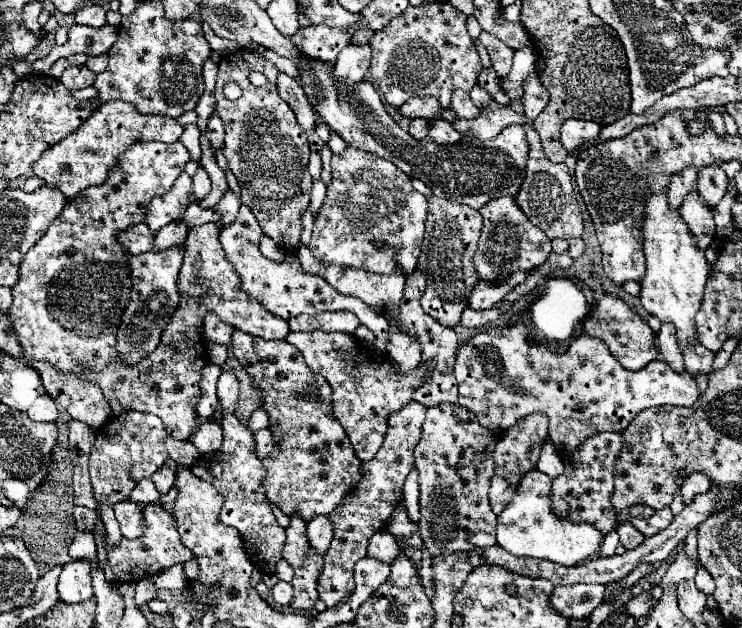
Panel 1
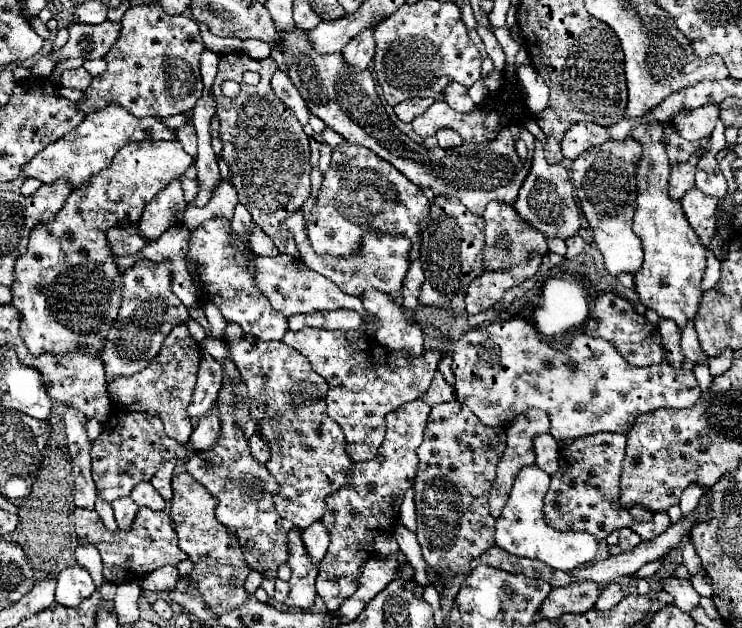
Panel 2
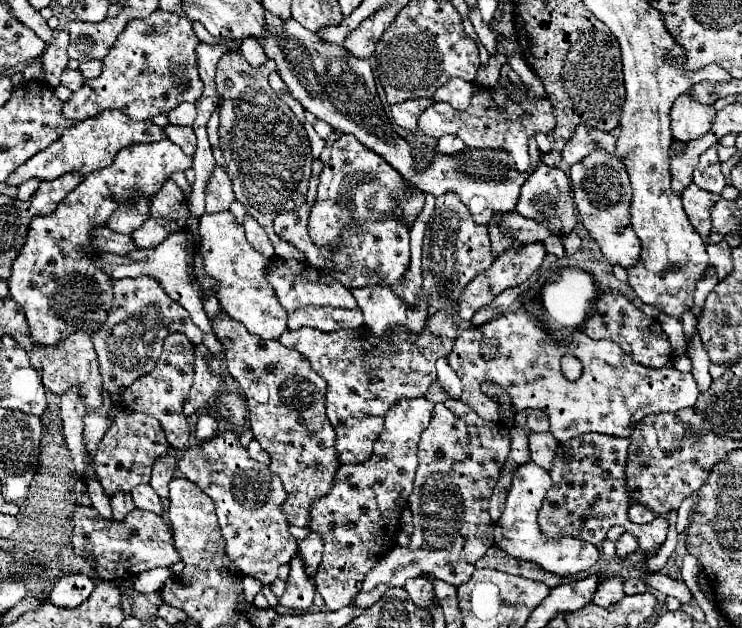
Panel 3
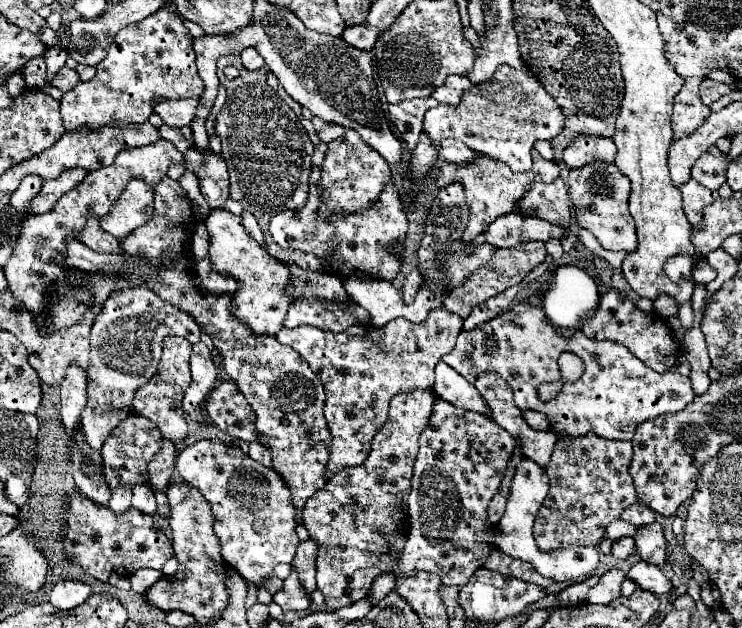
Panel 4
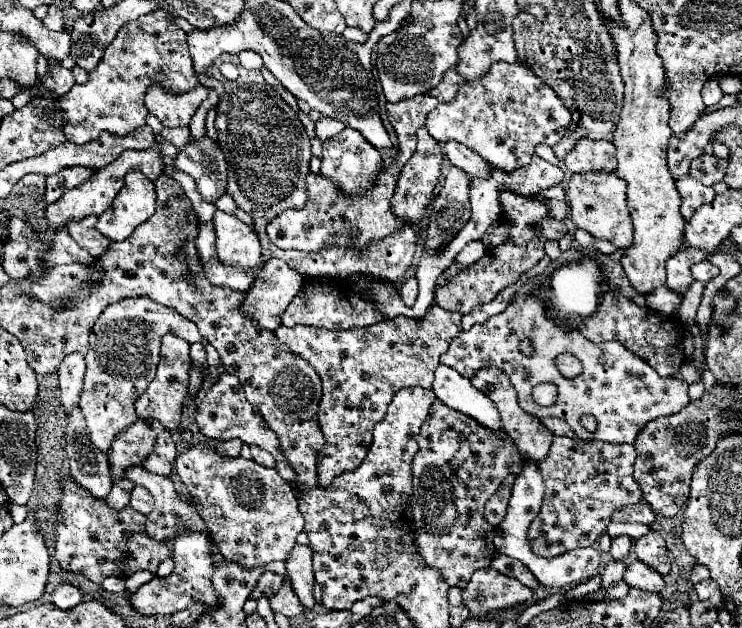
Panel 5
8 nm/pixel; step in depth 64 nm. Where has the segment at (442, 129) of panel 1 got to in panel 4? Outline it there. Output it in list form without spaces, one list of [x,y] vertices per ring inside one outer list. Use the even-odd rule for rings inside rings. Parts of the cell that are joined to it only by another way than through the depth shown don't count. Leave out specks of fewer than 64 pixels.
[[[446,138],[440,142],[440,154],[450,164],[470,164],[472,158],[476,158],[476,152],[470,150],[464,142],[456,138]]]

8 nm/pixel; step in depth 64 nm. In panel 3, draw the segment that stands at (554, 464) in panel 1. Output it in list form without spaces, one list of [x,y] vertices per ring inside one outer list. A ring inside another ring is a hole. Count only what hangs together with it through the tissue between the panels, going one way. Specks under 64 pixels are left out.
[[[532,432],[528,434],[528,448],[530,448],[530,458],[544,470],[552,468],[552,458],[554,450],[558,446],[558,440],[550,432]]]

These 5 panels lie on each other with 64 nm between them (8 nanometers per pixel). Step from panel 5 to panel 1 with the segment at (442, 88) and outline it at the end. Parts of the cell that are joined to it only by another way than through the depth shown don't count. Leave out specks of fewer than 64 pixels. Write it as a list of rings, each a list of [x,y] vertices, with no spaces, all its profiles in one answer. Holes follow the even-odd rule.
[[[456,90],[454,94],[452,94],[452,110],[460,116],[460,118],[476,118],[478,114],[480,114],[480,110],[472,104],[472,100],[470,100],[470,96],[466,94],[466,92],[460,92],[460,90]]]

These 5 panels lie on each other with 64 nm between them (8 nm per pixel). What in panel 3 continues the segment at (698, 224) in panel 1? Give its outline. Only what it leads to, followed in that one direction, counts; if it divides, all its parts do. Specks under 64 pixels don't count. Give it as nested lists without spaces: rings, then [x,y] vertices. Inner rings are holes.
[[[690,184],[682,192],[682,202],[684,202],[684,210],[688,214],[688,220],[690,220],[690,224],[694,226],[694,230],[704,240],[708,240],[708,236],[710,236],[710,228],[712,228],[710,210],[712,210],[712,206],[716,204],[718,198],[720,198],[718,194],[704,192],[696,184]]]

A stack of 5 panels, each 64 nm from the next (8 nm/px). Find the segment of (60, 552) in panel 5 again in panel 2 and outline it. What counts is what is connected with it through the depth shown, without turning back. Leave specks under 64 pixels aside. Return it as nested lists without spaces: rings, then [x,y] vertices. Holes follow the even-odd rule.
[[[76,508],[74,530],[78,544],[86,544],[86,542],[96,544],[104,564],[104,578],[112,584],[124,584],[124,580],[138,582],[146,572],[152,572],[166,564],[176,566],[178,562],[186,560],[186,554],[178,548],[178,538],[172,528],[172,520],[166,512],[140,508],[130,530],[118,530],[116,534],[112,534],[108,532],[108,528],[104,528],[102,520],[96,516],[96,510]]]

